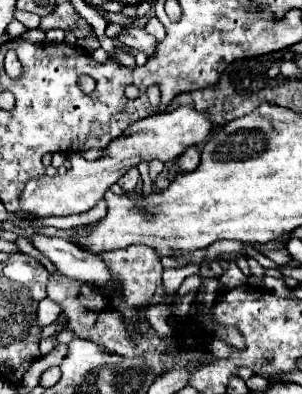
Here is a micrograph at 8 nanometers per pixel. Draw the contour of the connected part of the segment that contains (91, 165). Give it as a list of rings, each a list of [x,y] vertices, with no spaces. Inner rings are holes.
[[[180,106],[172,112],[162,112],[148,116],[144,120],[134,122],[124,136],[116,138],[108,144],[108,154],[98,160],[84,160],[79,153],[70,153],[67,160],[71,162],[71,168],[64,174],[56,176],[36,176],[30,178],[24,184],[24,190],[20,192],[20,208],[32,216],[68,216],[68,214],[82,214],[88,212],[102,196],[104,192],[118,182],[118,178],[130,168],[138,166],[142,160],[150,162],[154,158],[168,162],[178,158],[188,146],[200,146],[208,140],[208,136],[214,132],[214,124],[210,120],[210,114],[206,110],[196,110],[194,106]]]

